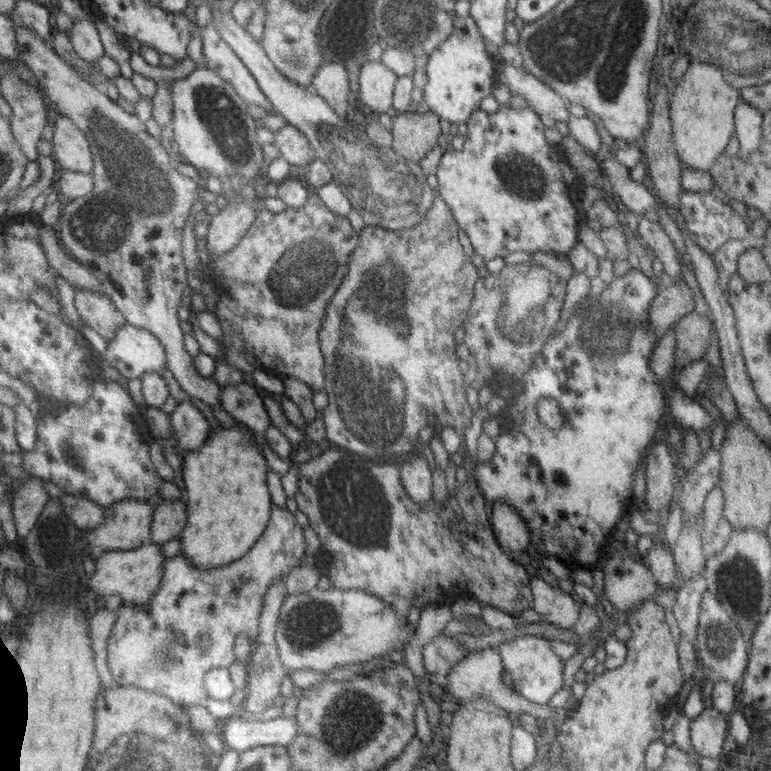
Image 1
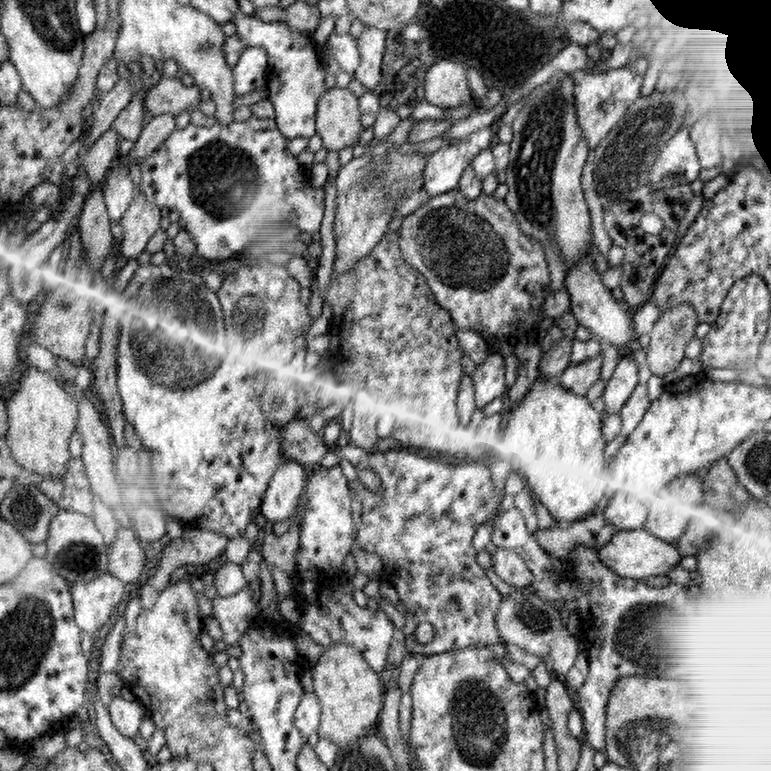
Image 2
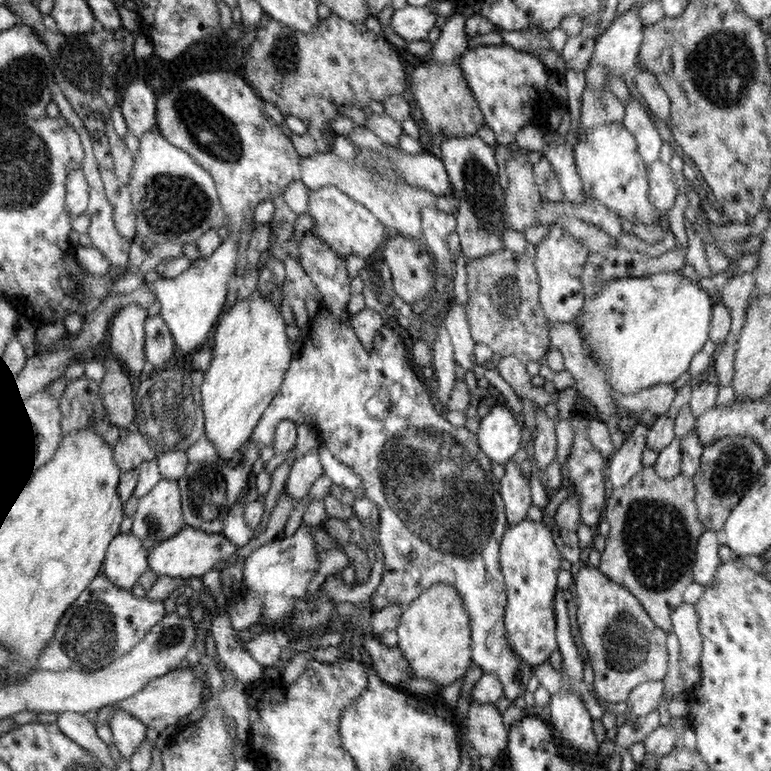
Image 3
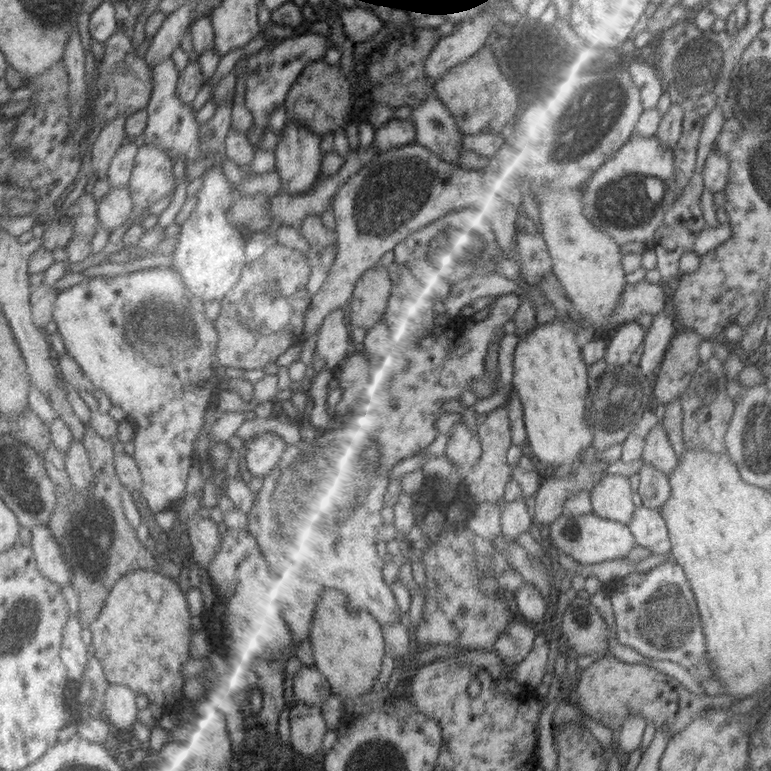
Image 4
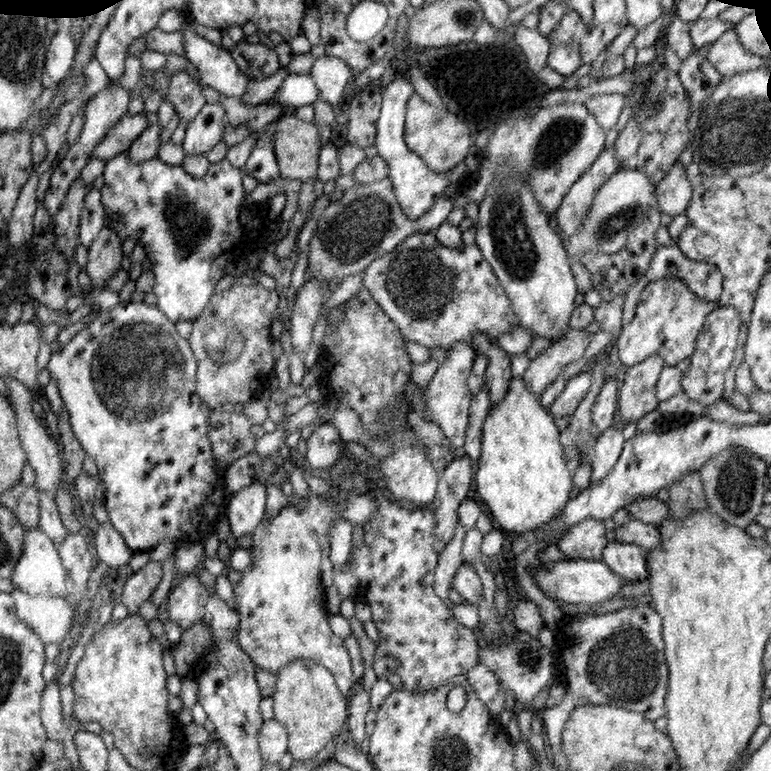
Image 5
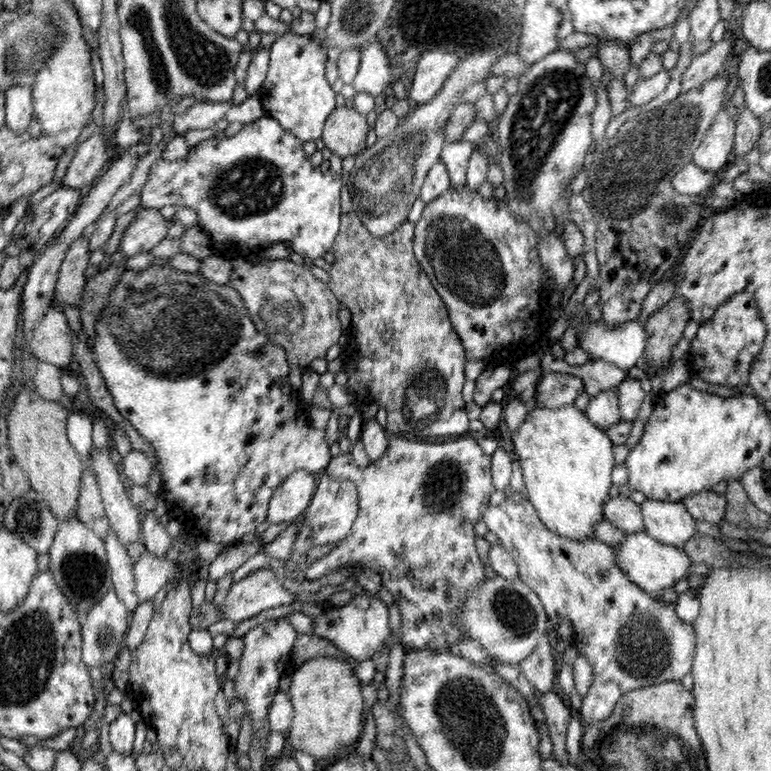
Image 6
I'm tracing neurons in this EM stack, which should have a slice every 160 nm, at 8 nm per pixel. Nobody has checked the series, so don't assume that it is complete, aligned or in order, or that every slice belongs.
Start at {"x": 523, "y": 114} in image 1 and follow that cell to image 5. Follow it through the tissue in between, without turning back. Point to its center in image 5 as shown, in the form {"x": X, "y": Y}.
{"x": 187, "y": 223}

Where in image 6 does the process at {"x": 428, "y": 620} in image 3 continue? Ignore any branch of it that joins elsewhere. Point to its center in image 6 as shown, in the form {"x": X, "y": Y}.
{"x": 323, "y": 691}

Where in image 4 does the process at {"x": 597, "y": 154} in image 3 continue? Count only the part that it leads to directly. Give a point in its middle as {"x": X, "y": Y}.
{"x": 151, "y": 181}

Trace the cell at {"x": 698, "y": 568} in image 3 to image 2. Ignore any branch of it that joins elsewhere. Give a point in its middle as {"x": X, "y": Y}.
{"x": 94, "y": 600}

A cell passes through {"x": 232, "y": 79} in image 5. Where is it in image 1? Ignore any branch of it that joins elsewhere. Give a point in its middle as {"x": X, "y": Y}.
{"x": 458, "y": 75}

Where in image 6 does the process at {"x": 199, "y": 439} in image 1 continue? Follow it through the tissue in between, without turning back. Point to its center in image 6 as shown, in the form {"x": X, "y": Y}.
{"x": 605, "y": 410}

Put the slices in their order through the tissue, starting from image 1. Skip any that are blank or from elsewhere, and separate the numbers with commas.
1, 6, 2, 5, 4, 3

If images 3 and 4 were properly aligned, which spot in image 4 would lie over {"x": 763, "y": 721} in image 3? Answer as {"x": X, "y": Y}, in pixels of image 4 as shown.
{"x": 2, "y": 718}

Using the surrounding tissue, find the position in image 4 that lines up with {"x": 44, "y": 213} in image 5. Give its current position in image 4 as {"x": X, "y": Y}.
{"x": 73, "y": 177}

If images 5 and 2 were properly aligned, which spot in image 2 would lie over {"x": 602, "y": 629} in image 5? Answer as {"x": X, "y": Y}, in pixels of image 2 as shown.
{"x": 640, "y": 596}

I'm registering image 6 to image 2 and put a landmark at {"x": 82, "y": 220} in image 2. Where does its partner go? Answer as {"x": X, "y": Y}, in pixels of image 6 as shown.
{"x": 62, "y": 222}

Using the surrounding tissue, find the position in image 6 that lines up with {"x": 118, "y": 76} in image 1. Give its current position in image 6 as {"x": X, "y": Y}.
{"x": 668, "y": 68}

